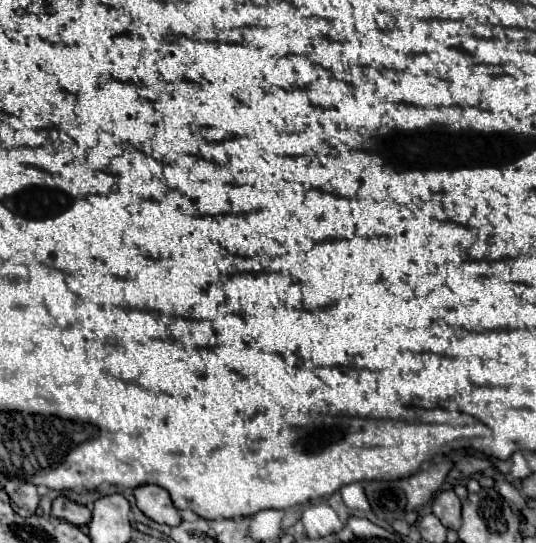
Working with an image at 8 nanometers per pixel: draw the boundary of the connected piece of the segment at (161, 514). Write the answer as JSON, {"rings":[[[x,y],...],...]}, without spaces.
{"rings":[[[141,484],[133,490],[133,494],[135,494],[139,510],[147,518],[159,524],[169,524],[169,526],[177,526],[181,522],[181,516],[177,508],[173,506],[169,492],[165,488],[155,486],[155,484]]]}

